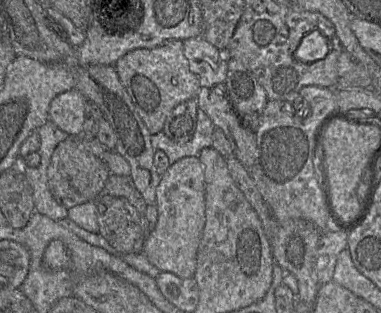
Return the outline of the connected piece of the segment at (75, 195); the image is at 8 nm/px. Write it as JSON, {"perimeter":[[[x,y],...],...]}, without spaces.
{"perimeter":[[[69,135],[61,141],[54,149],[47,169],[51,194],[59,204],[68,209],[87,201],[94,201],[111,175],[106,163],[84,147],[81,137]]]}

